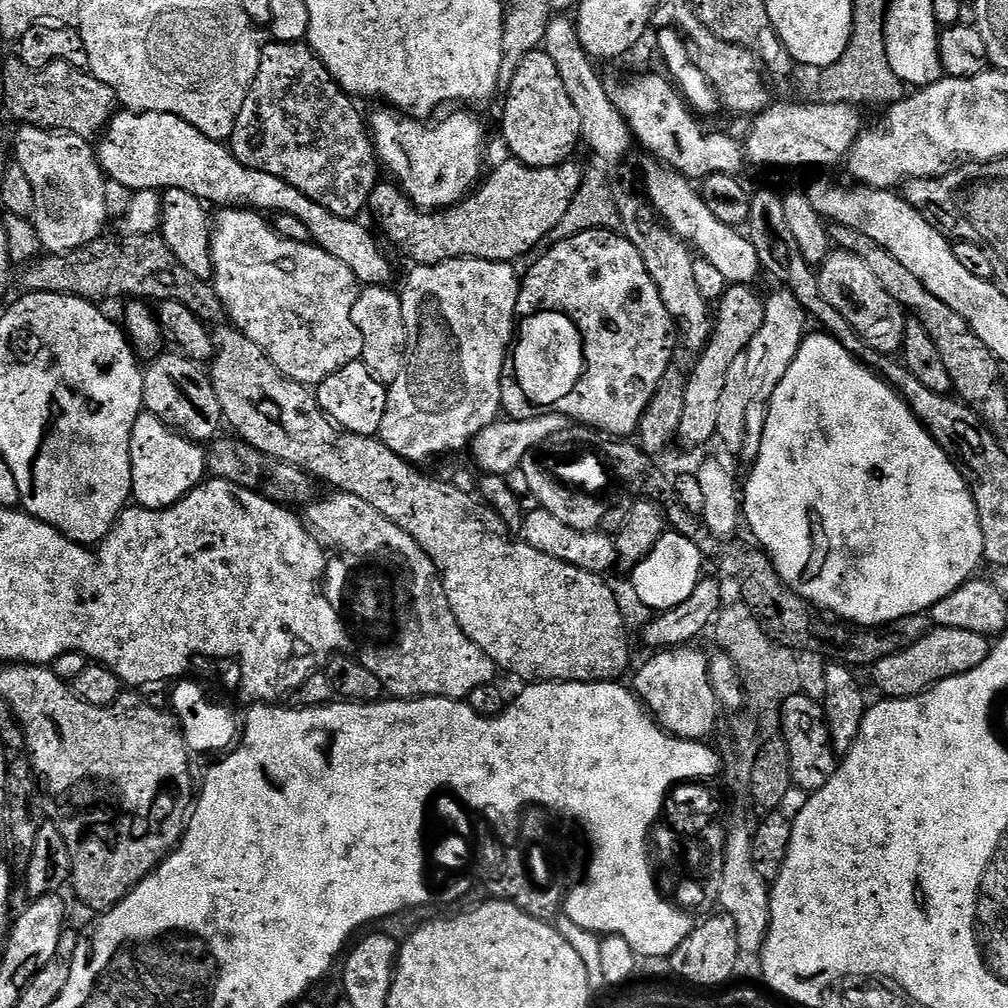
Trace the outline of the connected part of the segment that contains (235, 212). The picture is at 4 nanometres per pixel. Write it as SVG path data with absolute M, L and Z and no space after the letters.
M239 208L215 213L214 287L237 332L261 348L282 375L315 386L362 357L362 334L358 334L352 317L362 285L326 250L311 242L289 240L264 220L259 212Z

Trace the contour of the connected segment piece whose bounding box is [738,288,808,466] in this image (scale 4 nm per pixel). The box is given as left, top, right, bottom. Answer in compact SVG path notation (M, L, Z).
M781 288L765 299L762 327L758 334L751 339L750 346L745 352L746 378L750 383L750 403L746 406L746 430L738 458L746 466L754 464L761 453L762 434L765 433L766 419L769 417L769 402L773 397L778 383L786 376L794 358L797 357L801 342L806 335L808 315L798 298L787 288Z

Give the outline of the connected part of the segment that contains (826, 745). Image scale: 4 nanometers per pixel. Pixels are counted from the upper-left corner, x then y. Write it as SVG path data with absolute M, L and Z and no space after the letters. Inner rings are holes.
M807 694L786 698L780 711L780 732L789 747L793 785L797 789L800 787L804 794L822 790L822 786L830 782L838 767L838 757L832 748L823 703L819 699L811 700Z

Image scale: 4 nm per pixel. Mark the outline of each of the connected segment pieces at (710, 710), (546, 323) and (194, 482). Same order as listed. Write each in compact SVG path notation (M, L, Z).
M696 646L666 648L652 654L637 670L634 691L668 735L679 740L707 741L720 716L720 700L728 708L743 705L744 690L735 664L723 654L717 657L711 664L707 654L699 652Z
M544 313L523 326L524 336L513 339L510 358L504 361L504 376L500 379L503 415L514 420L560 416L560 400L570 402L570 394L584 374L583 338L579 328L562 313Z
M141 414L134 422L130 438L132 500L139 507L155 512L174 507L183 496L188 496L205 479L206 452L200 448L203 447L197 441L172 431L158 417Z

